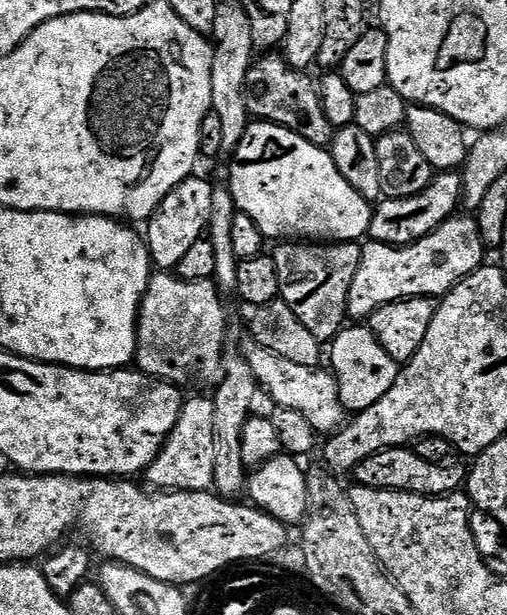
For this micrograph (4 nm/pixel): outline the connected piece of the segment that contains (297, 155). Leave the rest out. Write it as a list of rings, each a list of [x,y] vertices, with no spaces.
[[[254,120],[245,128],[243,139],[232,150],[231,157],[229,193],[238,210],[253,220],[266,239],[357,243],[368,234],[374,206],[339,175],[339,167],[335,167],[328,148],[307,143],[307,139],[282,125]]]

